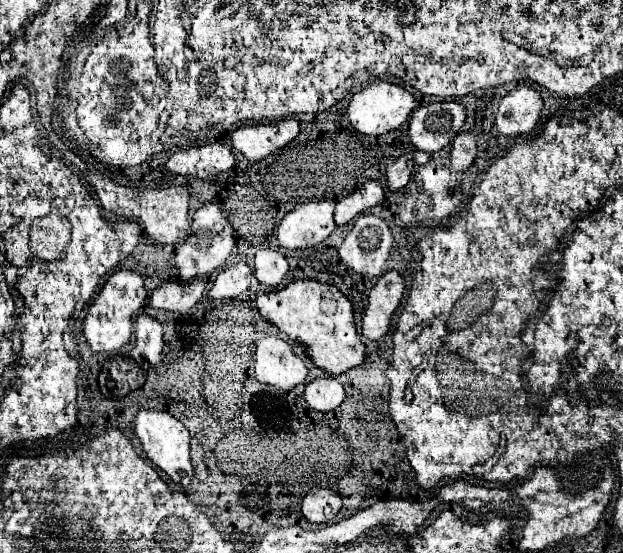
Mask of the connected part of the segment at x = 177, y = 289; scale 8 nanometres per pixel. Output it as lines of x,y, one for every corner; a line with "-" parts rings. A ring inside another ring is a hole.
166,282
158,286
150,296
150,306
168,312
186,312
192,308
204,292
204,282

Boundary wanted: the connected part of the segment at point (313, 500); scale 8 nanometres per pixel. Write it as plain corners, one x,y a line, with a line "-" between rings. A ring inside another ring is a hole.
312,488
302,502
302,514
312,524
328,524
342,508
342,498
330,488

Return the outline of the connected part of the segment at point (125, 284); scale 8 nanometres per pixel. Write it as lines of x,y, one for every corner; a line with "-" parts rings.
118,270
110,274
110,278
106,280
104,288
98,292
98,296
94,298
94,302
90,304
88,314
84,318
82,334
84,334
86,342
90,344
90,348
94,352
112,354
112,352
118,351
114,355
132,356
130,352
132,352
134,342
136,342
136,318
140,314
147,314
142,311
142,306
147,304
147,301
148,294
144,292
142,278
140,278
137,272

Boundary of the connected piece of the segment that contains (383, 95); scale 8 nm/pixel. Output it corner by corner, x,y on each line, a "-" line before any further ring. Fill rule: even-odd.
374,82
374,84
366,86
364,90
358,90
352,96
346,114
348,114
350,124
358,132
368,134
368,136
378,136
378,134
386,134
386,132
406,124
410,120
410,114
414,108
416,108
414,96
408,90
404,90
402,86
396,86
390,82

